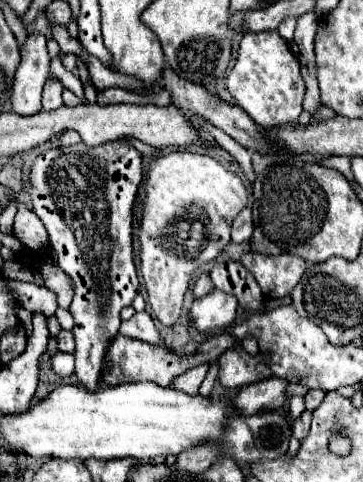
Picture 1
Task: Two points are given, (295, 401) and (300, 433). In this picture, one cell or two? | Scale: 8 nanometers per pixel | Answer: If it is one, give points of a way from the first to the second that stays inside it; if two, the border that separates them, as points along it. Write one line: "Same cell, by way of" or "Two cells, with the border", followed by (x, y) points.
Two cells, with the border (293, 421), (297, 420), (300, 416), (302, 416), (302, 414), (306, 410)

